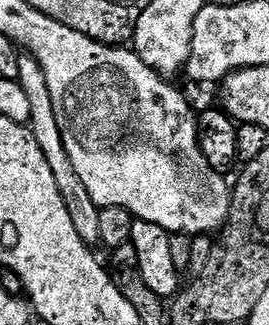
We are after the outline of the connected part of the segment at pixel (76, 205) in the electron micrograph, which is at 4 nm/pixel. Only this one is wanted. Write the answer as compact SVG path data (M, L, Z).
M30 55L21 56L21 75L19 86L29 95L29 111L31 119L29 128L37 139L41 151L45 151L45 160L49 163L53 175L57 179L57 187L65 199L65 207L69 207L69 219L73 219L73 227L77 227L77 235L88 245L95 247L100 244L101 230L98 222L100 208L93 203L93 195L85 191L85 183L81 183L81 175L73 167L73 159L69 159L69 151L65 151L65 143L61 139L61 131L57 127L57 115L53 115L53 99L49 99L49 83L45 83L45 71L41 63Z

